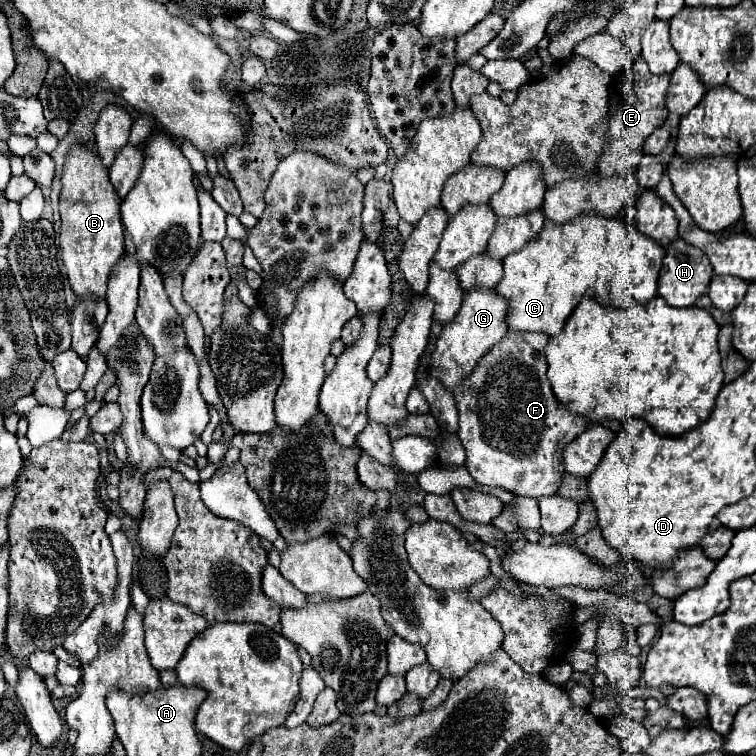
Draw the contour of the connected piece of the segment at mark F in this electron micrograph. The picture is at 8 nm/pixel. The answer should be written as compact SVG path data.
M526 332L508 334L502 342L494 344L476 364L476 368L462 380L462 384L454 390L454 400L460 416L458 438L466 450L466 470L478 484L498 486L518 496L552 496L558 492L558 486L564 476L562 450L568 442L572 442L582 430L586 430L588 420L580 414L570 412L562 402L556 400L550 380L546 376L546 360L544 348L548 344L546 334Z

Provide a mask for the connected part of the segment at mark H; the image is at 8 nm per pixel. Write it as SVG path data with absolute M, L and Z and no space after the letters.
M678 238L676 242L670 242L670 246L666 246L666 256L662 260L662 270L660 270L660 280L658 280L658 294L670 306L678 306L678 308L692 306L696 298L708 290L712 276L714 276L714 270L706 254L702 254L702 250L698 250L696 246L690 246L686 240Z

